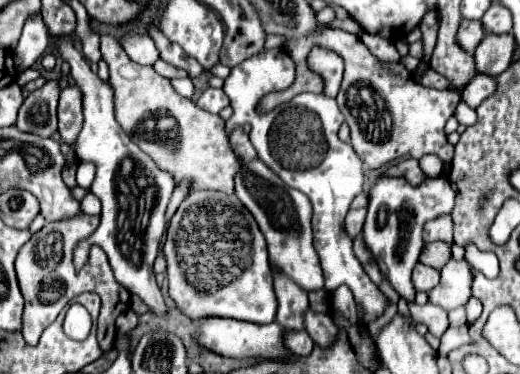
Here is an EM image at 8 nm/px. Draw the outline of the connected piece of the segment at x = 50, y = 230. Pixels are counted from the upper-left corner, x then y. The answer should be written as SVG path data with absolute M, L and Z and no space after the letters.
M80 215L78 219L66 219L66 223L46 223L38 233L32 235L32 239L22 247L16 259L16 275L20 281L20 291L26 299L24 315L22 315L22 333L24 335L36 335L40 339L42 331L58 317L58 313L64 309L64 303L68 303L70 297L90 291L98 293L102 299L102 309L98 317L98 343L104 353L108 353L114 347L116 341L116 317L128 311L130 293L114 279L112 267L106 259L106 253L98 247L90 247L88 261L82 269L74 267L74 249L76 245L90 237L98 229L100 217L92 215Z

